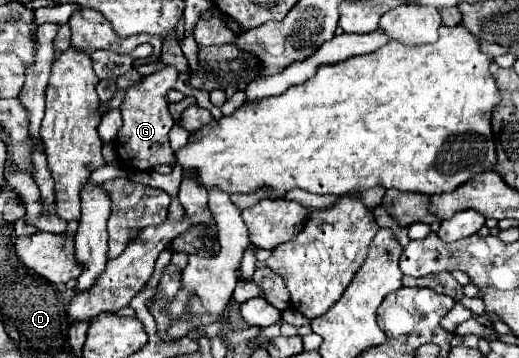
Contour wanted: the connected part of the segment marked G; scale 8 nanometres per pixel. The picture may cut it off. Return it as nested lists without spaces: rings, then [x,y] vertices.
[[[165,67],[153,75],[143,77],[139,83],[127,89],[125,101],[119,107],[123,115],[123,127],[117,133],[115,151],[121,167],[137,169],[137,171],[151,171],[157,165],[175,165],[175,153],[169,147],[169,129],[173,127],[173,117],[169,113],[167,91],[175,89],[179,79],[179,71],[175,67]]]

